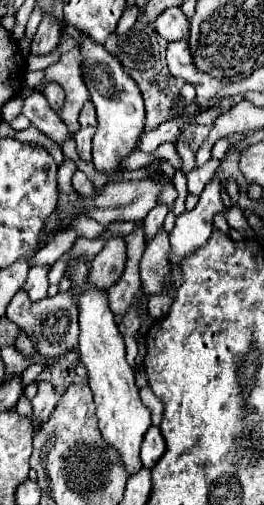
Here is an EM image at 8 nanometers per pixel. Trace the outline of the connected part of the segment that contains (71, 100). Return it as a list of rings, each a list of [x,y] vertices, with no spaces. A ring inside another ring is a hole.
[[[77,47],[63,53],[55,65],[49,65],[45,69],[43,83],[47,83],[47,81],[55,81],[63,87],[65,104],[59,114],[67,125],[69,133],[75,135],[81,129],[81,125],[77,123],[79,111],[81,111],[83,103],[89,99],[89,91],[81,79],[81,53]]]

